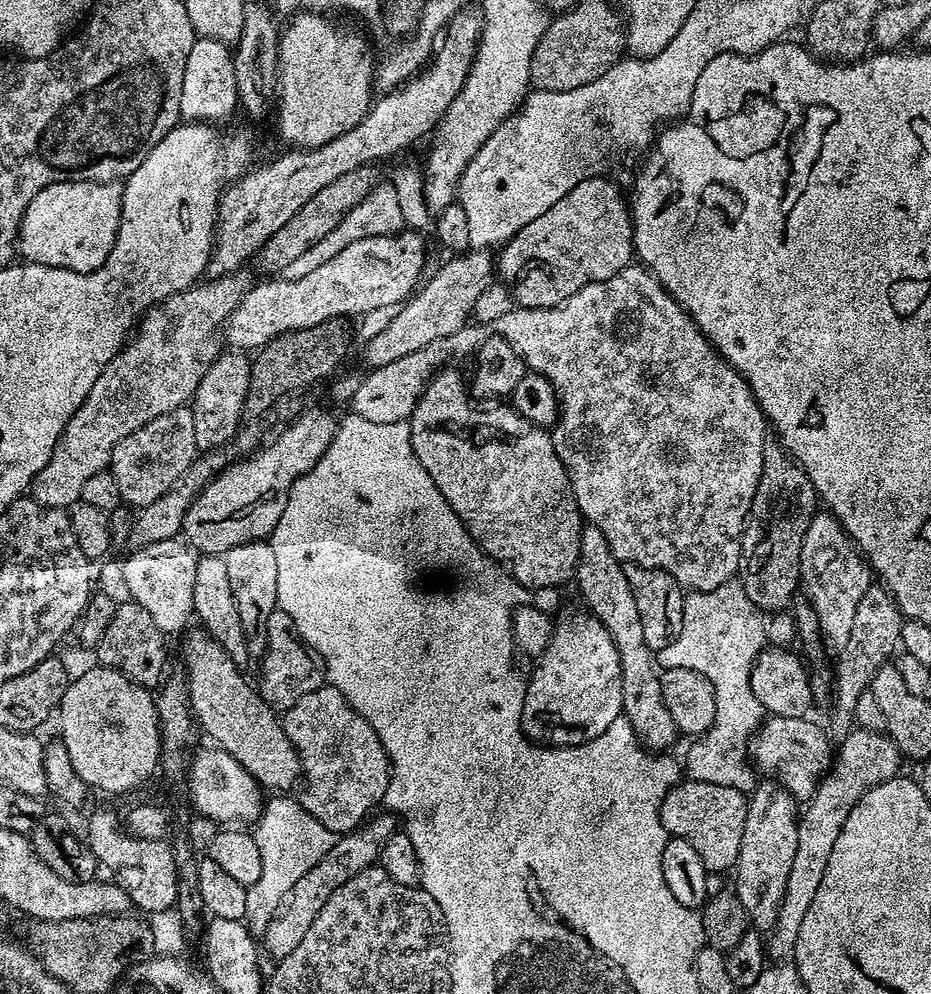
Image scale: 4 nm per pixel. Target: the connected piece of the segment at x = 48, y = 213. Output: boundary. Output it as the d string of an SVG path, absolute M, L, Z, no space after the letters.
M67 180L46 186L26 206L26 214L20 223L18 252L27 263L65 268L75 272L93 272L106 262L116 241L120 215L122 214L123 187L116 182L94 182L93 180Z

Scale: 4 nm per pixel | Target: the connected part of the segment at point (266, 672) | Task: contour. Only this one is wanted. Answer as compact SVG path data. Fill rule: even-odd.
M278 606L270 614L268 621L264 623L264 631L268 634L268 645L264 651L264 655L259 657L258 660L258 664L260 664L260 684L258 680L258 691L260 697L277 714L283 714L288 711L290 706L294 706L294 702L298 702L298 698L303 698L305 694L310 694L314 690L325 687L324 660L299 636L298 626L294 626L294 618L290 618L290 614L286 614Z

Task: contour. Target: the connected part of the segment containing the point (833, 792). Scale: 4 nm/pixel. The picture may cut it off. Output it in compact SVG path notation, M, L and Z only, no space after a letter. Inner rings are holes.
M853 727L841 740L844 741L838 744L830 771L820 781L816 793L803 805L798 816L798 850L794 854L794 863L790 865L790 882L786 882L786 894L782 910L778 910L778 922L766 936L767 955L776 962L787 961L795 953L806 910L810 910L810 902L814 902L814 894L818 894L822 874L826 874L826 862L830 862L830 850L834 850L834 842L838 842L838 834L850 810L864 797L867 789L902 772L900 747L891 736Z

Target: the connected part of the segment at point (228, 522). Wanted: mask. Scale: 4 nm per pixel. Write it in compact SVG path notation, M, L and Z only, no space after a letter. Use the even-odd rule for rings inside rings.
M312 408L289 428L282 429L265 448L257 447L237 464L236 461L229 463L192 501L190 510L186 510L183 539L197 553L206 556L220 556L234 546L253 544L256 540L267 541L274 526L278 526L278 518L282 518L282 510L286 510L286 498L294 482L326 454L337 423L337 417Z

